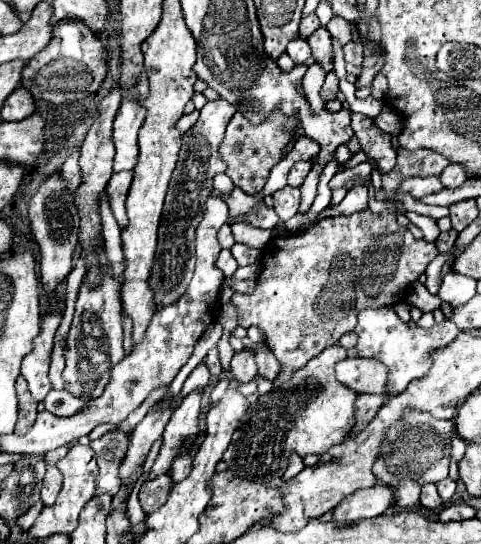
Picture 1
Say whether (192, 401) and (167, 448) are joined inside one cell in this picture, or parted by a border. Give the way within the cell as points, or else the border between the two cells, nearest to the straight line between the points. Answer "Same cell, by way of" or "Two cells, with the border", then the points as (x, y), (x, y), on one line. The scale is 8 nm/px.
Same cell, by way of (190, 403)

